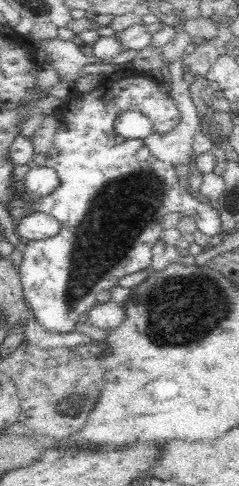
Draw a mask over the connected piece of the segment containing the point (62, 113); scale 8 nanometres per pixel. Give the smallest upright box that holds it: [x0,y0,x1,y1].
[17,73,223,332]

